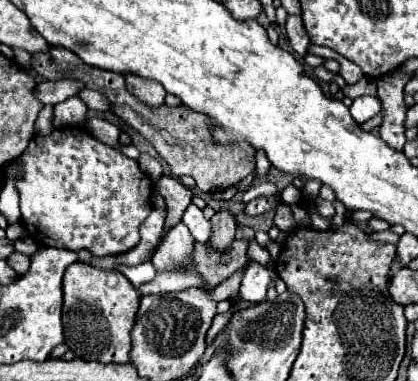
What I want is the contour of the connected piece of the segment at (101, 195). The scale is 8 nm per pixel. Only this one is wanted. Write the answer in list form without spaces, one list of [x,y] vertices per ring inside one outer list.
[[[69,127],[55,129],[51,137],[33,137],[27,151],[19,157],[23,175],[17,181],[21,199],[21,221],[37,245],[61,247],[69,251],[87,249],[91,255],[107,257],[121,255],[133,249],[139,241],[139,227],[152,211],[151,192],[153,181],[119,149],[99,143],[87,129]]]

